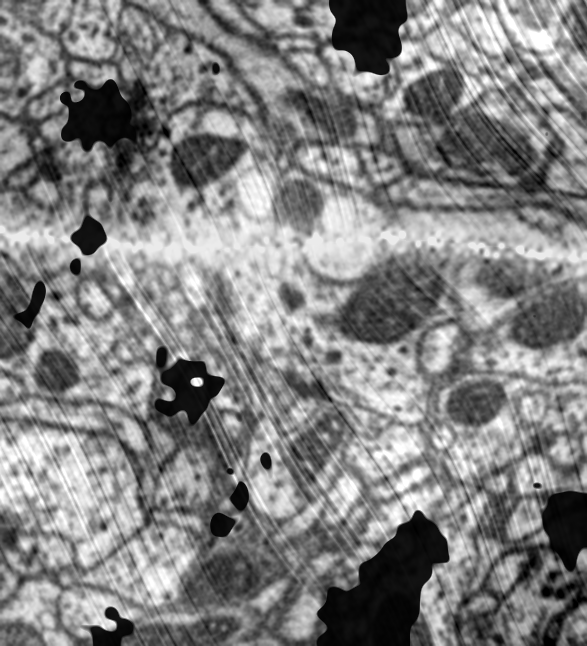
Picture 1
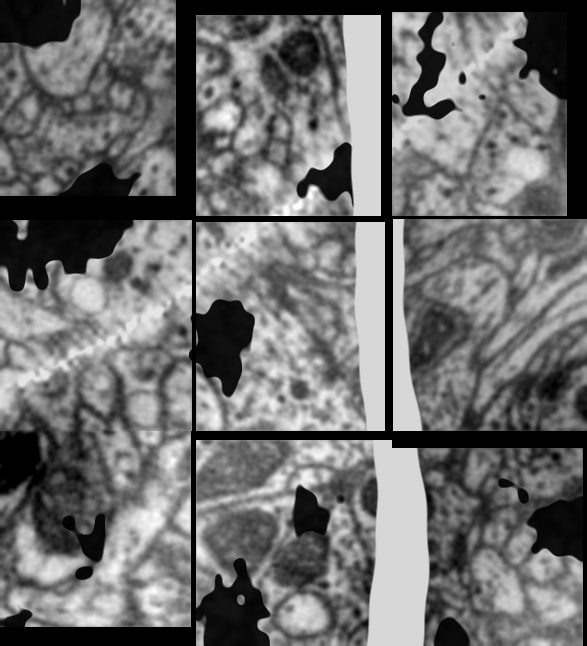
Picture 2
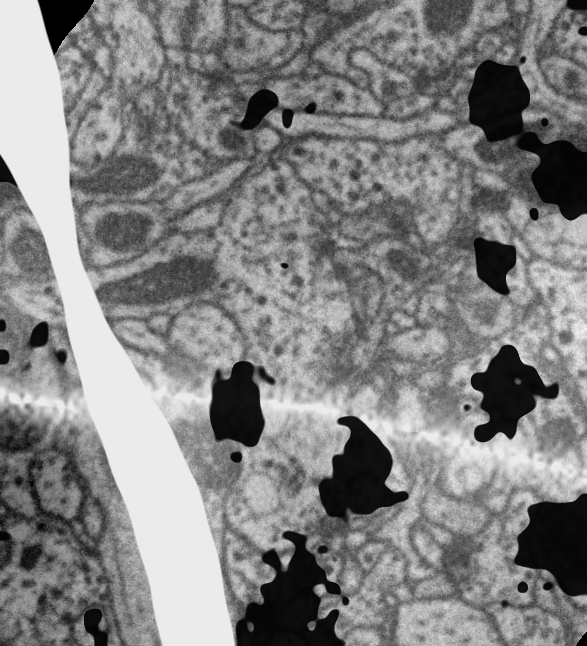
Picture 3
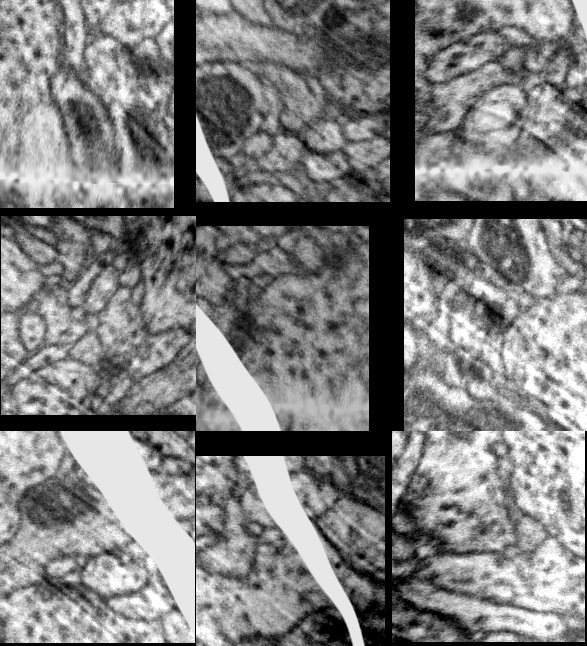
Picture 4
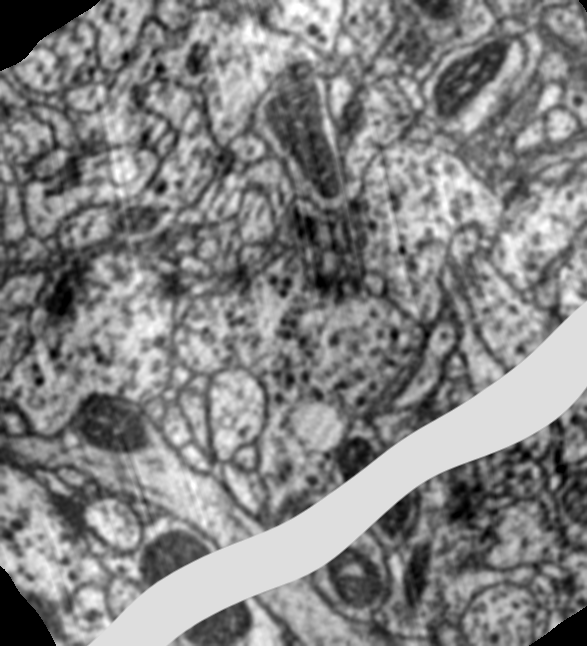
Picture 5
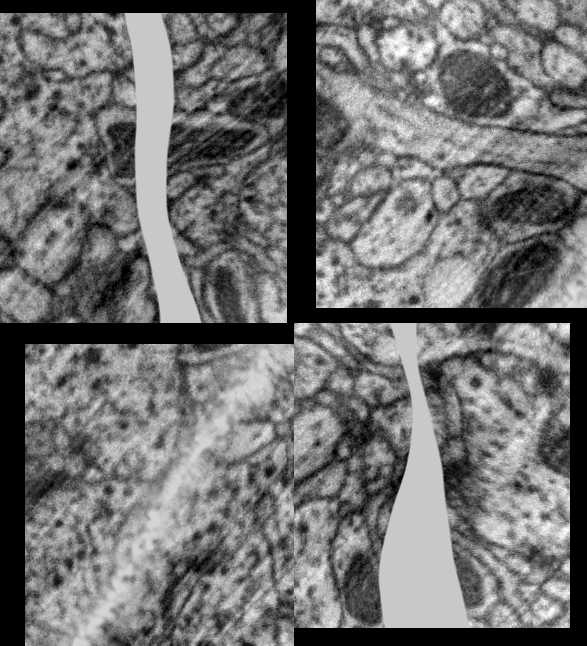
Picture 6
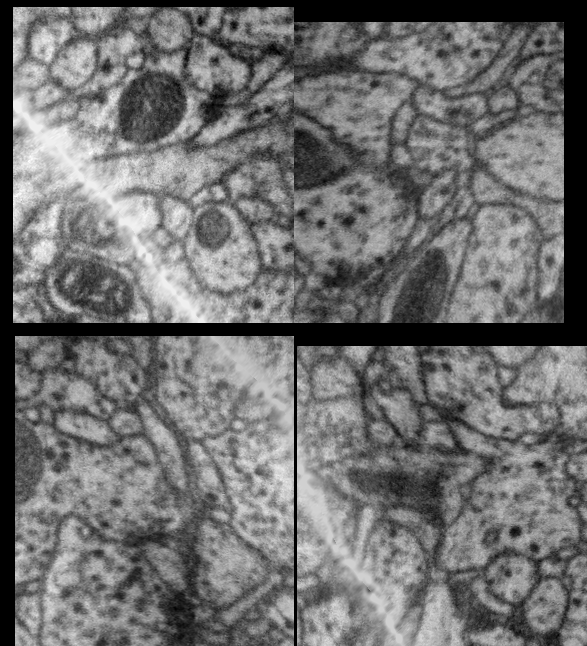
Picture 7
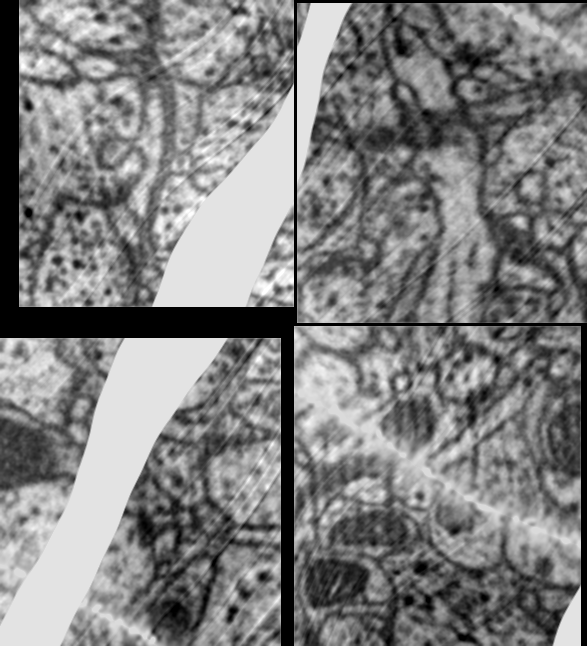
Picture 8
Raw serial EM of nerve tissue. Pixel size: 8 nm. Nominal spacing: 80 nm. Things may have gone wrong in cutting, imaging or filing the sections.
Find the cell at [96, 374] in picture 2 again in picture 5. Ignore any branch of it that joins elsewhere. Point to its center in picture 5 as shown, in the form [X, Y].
[175, 426]

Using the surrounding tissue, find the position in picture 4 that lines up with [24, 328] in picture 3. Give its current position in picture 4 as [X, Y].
[254, 40]

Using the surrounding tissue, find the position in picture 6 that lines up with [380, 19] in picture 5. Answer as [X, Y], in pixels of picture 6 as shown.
[105, 275]

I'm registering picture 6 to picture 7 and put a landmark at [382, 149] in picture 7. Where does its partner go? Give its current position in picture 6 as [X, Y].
[480, 439]

